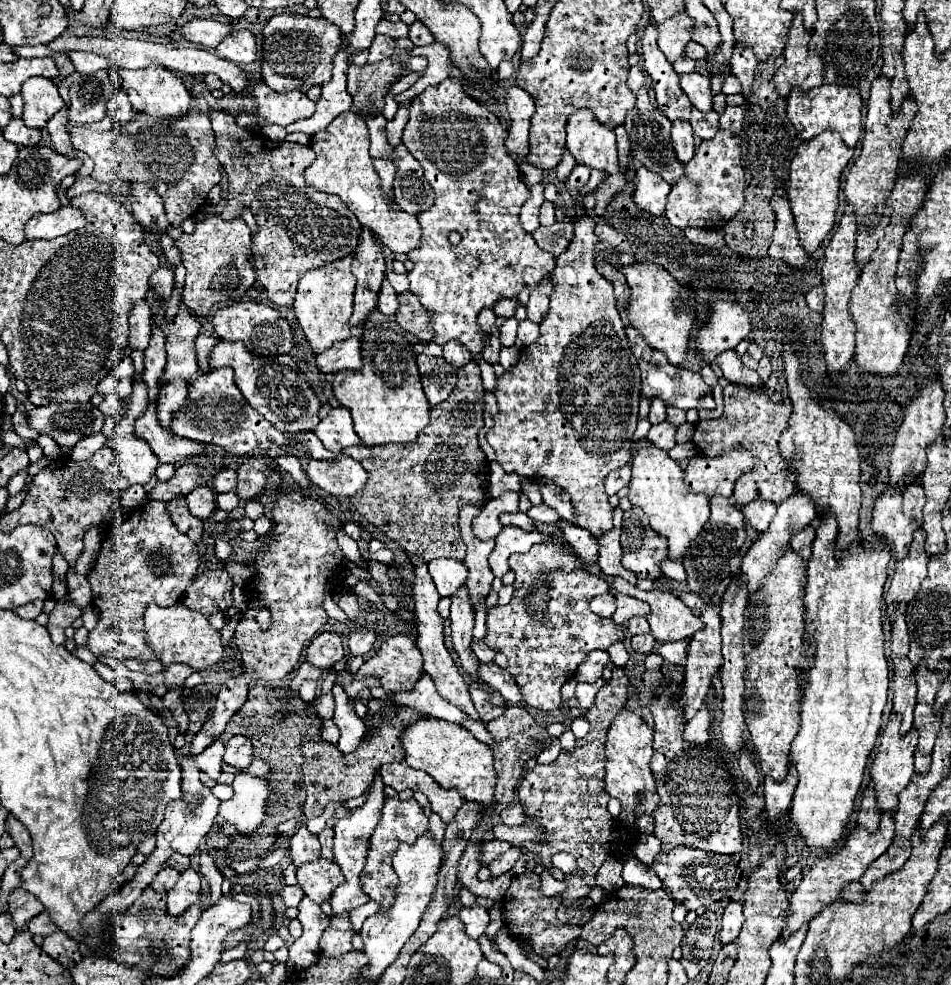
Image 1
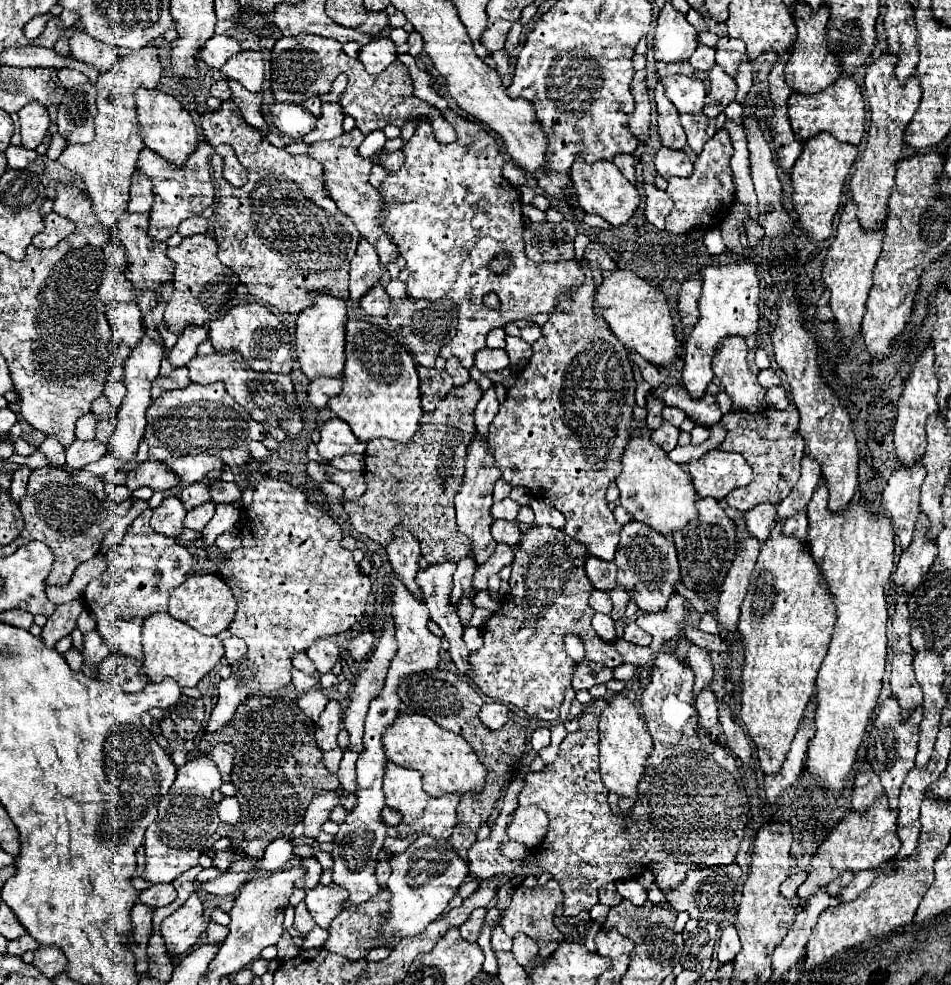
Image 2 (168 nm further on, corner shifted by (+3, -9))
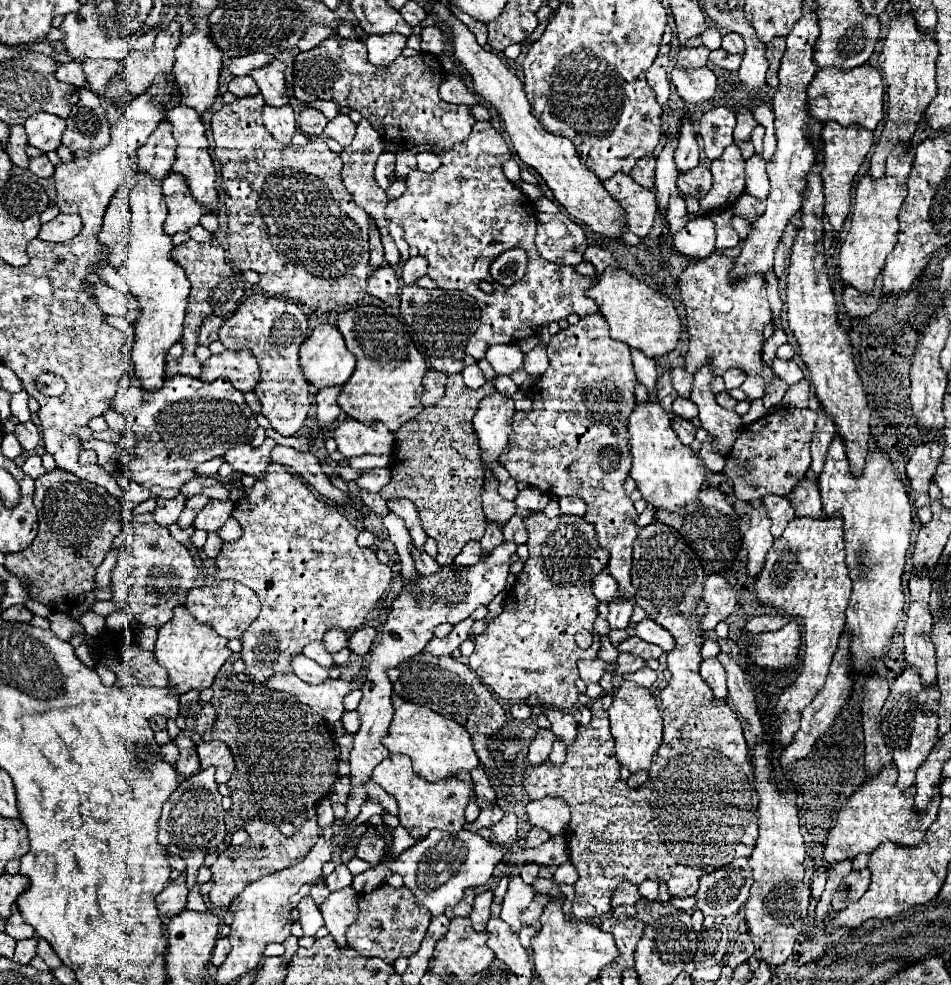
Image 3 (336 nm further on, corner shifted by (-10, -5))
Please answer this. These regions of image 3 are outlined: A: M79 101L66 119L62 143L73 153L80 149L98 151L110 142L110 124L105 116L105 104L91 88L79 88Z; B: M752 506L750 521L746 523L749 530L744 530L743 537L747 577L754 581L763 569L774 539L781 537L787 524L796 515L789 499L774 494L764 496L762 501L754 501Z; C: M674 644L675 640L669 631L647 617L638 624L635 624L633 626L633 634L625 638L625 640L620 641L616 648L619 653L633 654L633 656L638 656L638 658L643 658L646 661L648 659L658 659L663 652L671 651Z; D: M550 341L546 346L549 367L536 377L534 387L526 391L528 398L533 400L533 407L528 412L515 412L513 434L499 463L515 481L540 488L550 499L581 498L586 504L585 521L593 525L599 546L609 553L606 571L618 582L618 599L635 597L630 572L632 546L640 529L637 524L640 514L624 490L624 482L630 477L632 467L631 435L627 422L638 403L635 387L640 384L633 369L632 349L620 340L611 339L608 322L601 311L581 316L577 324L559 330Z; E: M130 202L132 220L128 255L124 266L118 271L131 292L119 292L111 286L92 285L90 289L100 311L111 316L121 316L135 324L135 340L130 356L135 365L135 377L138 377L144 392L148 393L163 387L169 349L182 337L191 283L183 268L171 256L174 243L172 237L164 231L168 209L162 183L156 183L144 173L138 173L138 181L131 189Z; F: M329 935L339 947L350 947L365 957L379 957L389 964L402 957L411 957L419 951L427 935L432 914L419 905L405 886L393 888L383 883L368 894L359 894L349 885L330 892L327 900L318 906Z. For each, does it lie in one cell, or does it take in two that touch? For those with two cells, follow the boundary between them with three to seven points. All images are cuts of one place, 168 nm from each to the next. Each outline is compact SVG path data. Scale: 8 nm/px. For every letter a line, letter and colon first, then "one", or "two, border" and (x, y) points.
A: one
B: two, border (762, 501), (765, 513), (770, 519), (769, 531), (774, 538)
C: two, border (633, 634), (647, 642), (658, 645), (664, 651)
D: one
E: two, border (130, 292), (140, 306), (140, 314), (135, 324)
F: two, border (360, 894), (357, 901), (357, 915), (345, 933), (347, 946)

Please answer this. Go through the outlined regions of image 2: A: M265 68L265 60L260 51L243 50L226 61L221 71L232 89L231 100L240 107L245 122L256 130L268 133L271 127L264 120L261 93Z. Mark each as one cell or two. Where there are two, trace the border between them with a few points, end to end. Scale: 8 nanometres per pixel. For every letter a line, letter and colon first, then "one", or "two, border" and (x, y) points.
A: two, border (229, 81), (234, 79), (248, 91), (260, 92)

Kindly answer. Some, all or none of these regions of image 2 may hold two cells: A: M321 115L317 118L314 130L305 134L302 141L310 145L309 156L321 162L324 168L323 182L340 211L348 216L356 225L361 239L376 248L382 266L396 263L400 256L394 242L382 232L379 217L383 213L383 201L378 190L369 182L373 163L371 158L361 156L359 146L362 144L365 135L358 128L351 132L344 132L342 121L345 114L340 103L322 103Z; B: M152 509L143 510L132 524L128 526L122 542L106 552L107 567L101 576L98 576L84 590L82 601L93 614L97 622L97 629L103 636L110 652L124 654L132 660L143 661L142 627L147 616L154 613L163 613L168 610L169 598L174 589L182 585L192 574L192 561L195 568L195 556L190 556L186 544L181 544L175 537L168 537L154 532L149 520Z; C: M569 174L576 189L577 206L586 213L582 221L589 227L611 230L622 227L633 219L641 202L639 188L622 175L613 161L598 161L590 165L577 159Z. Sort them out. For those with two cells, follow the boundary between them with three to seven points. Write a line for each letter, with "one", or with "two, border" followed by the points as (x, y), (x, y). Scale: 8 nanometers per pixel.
A: two, border (344, 133), (334, 139), (316, 141), (310, 145)
B: one
C: two, border (586, 213), (600, 215), (613, 227)

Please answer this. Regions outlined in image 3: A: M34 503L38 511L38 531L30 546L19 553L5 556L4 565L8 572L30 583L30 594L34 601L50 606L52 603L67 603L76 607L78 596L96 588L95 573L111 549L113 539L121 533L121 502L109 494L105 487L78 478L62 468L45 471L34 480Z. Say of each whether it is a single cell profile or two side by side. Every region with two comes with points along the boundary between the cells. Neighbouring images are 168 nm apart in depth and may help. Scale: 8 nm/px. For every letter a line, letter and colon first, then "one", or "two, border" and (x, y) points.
A: one

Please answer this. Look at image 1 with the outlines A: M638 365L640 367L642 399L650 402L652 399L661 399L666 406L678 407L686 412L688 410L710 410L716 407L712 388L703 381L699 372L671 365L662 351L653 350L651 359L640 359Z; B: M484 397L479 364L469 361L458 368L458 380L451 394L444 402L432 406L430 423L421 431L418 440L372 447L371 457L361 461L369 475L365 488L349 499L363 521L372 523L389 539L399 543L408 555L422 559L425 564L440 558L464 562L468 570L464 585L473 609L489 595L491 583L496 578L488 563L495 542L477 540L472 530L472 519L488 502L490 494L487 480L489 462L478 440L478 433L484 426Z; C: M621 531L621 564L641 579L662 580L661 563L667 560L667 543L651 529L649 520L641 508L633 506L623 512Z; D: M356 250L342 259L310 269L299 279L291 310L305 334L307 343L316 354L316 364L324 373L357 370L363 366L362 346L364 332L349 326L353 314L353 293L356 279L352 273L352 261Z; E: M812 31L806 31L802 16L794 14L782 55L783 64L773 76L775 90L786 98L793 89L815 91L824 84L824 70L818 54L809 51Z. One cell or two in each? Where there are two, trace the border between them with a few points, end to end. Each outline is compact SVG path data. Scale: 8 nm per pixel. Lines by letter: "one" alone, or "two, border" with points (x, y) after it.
A: one
B: two, border (480, 508), (465, 505), (459, 512), (457, 525), (465, 545), (464, 561)
C: one
D: two, border (353, 329), (347, 338), (334, 342), (316, 355)
E: one

